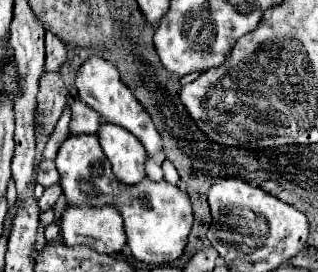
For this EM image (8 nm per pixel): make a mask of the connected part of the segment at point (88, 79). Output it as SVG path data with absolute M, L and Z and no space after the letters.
M89 57L79 73L77 73L77 79L75 79L75 87L79 91L79 97L85 105L89 105L93 111L97 111L105 121L109 123L115 123L115 125L121 125L125 127L127 131L131 131L145 147L147 155L153 157L155 153L163 151L163 137L161 133L157 131L157 127L153 125L149 113L143 109L143 105L135 99L135 95L129 91L129 87L119 79L119 73L115 69L115 65L107 63L105 59L101 57Z

